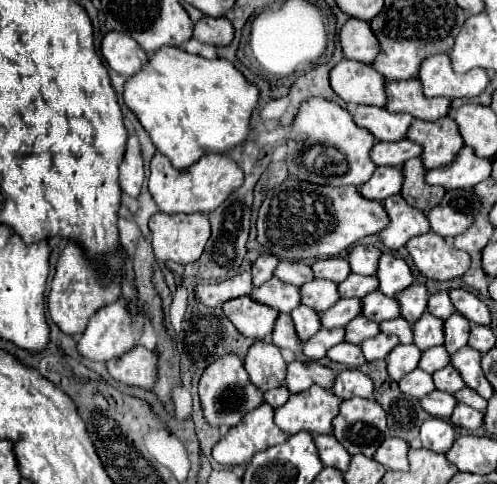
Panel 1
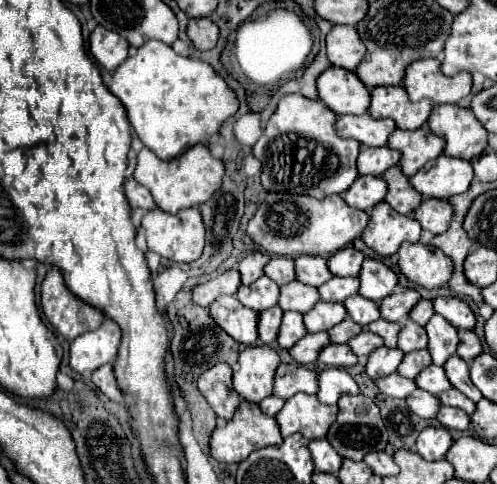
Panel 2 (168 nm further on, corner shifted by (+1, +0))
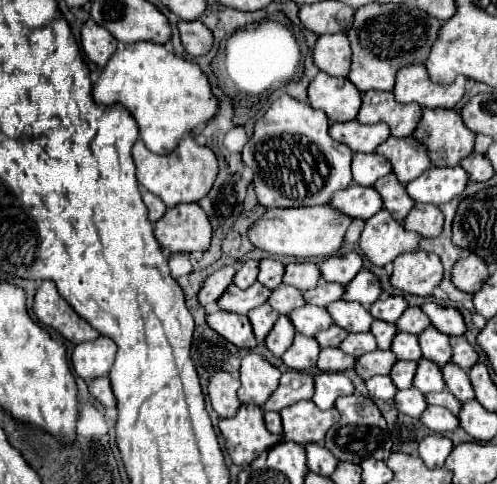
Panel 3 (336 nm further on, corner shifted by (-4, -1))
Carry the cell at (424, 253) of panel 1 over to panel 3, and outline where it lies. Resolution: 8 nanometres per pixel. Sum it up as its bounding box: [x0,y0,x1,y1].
[391,251,443,297]

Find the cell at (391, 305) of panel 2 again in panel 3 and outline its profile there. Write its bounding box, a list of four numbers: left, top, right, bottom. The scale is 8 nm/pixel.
[369,295,407,323]

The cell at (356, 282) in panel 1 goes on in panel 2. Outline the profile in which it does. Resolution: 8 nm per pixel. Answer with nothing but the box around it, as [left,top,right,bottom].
[318,278,360,302]

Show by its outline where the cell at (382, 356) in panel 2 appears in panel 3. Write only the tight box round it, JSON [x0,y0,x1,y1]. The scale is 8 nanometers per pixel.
[353,349,395,381]

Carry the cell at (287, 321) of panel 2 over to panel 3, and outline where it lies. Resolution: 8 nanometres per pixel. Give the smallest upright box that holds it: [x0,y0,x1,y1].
[265,315,295,357]

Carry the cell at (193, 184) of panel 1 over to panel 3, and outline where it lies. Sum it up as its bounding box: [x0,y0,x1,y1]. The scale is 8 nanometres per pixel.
[133,135,219,207]

